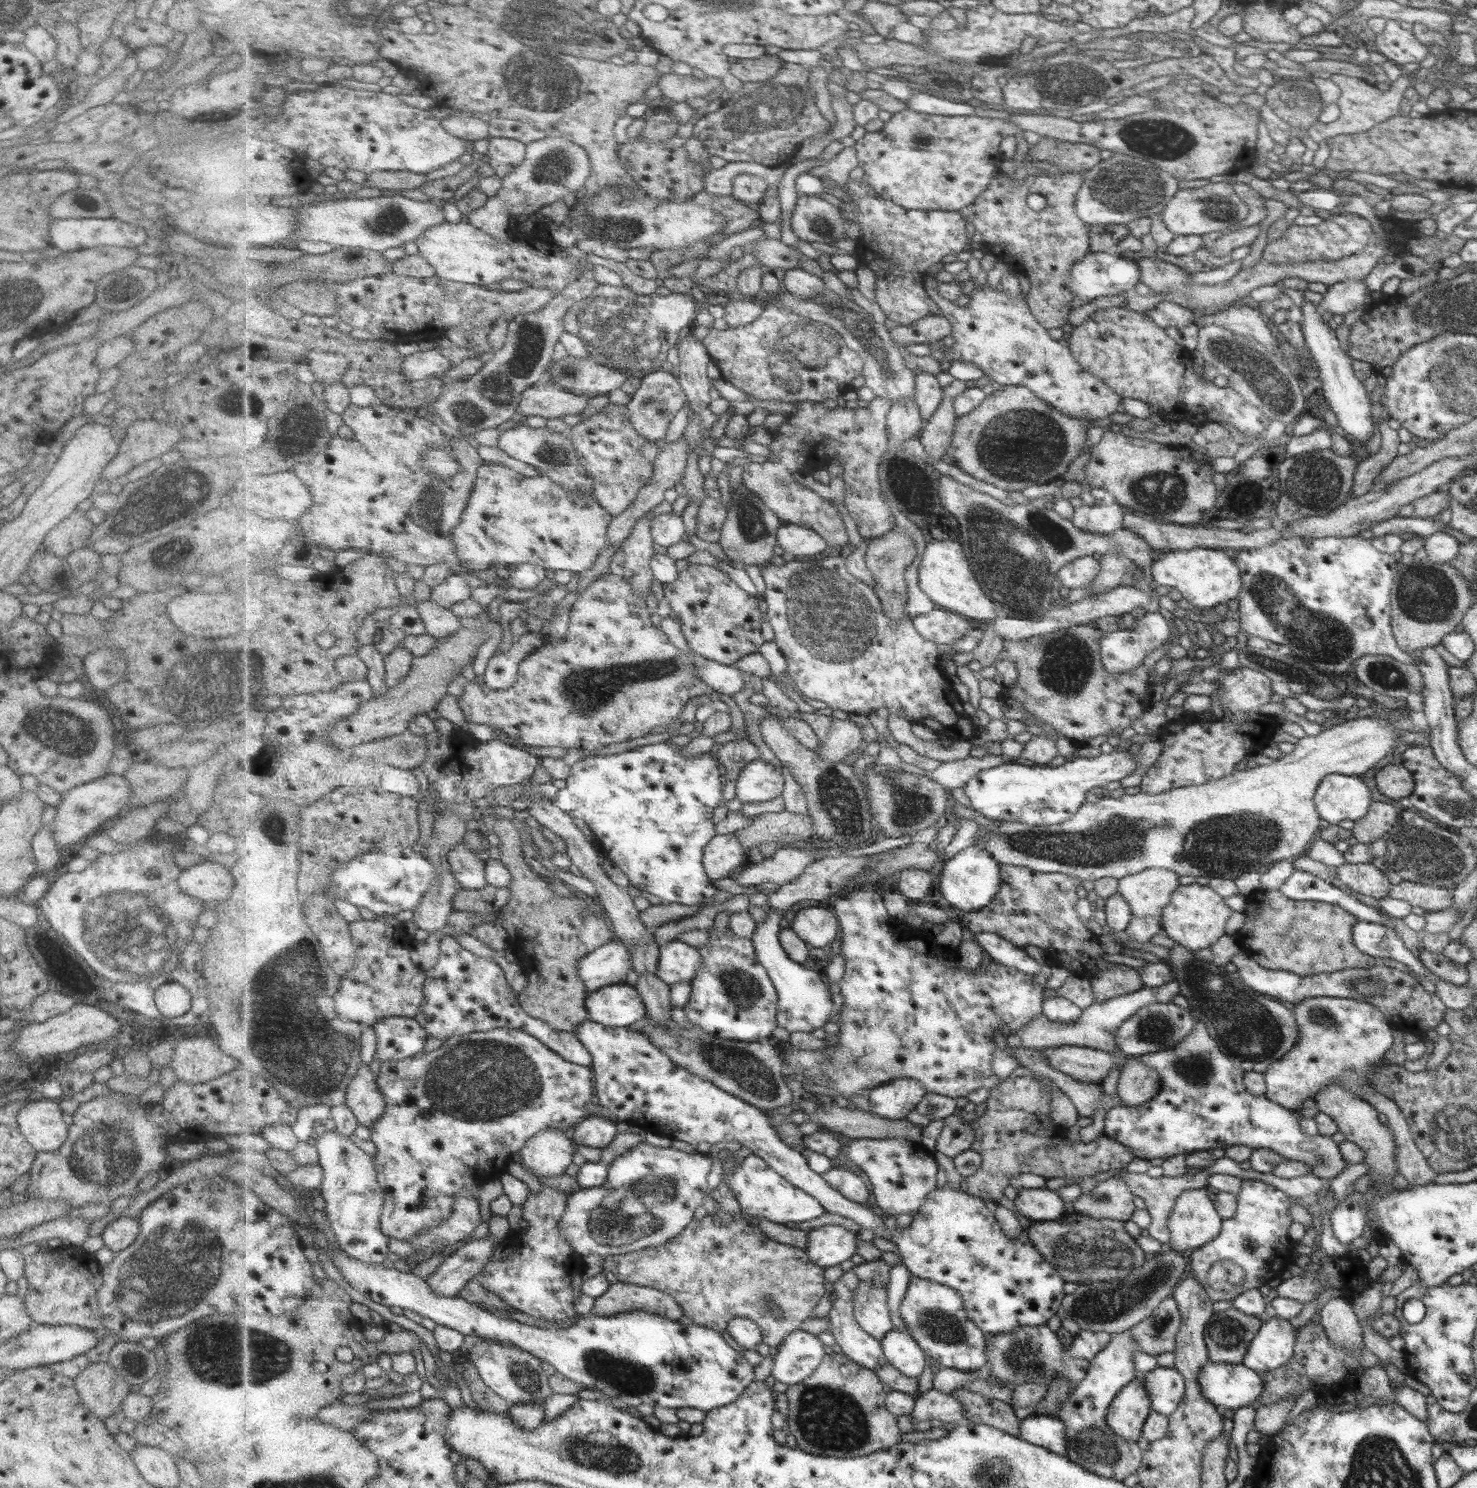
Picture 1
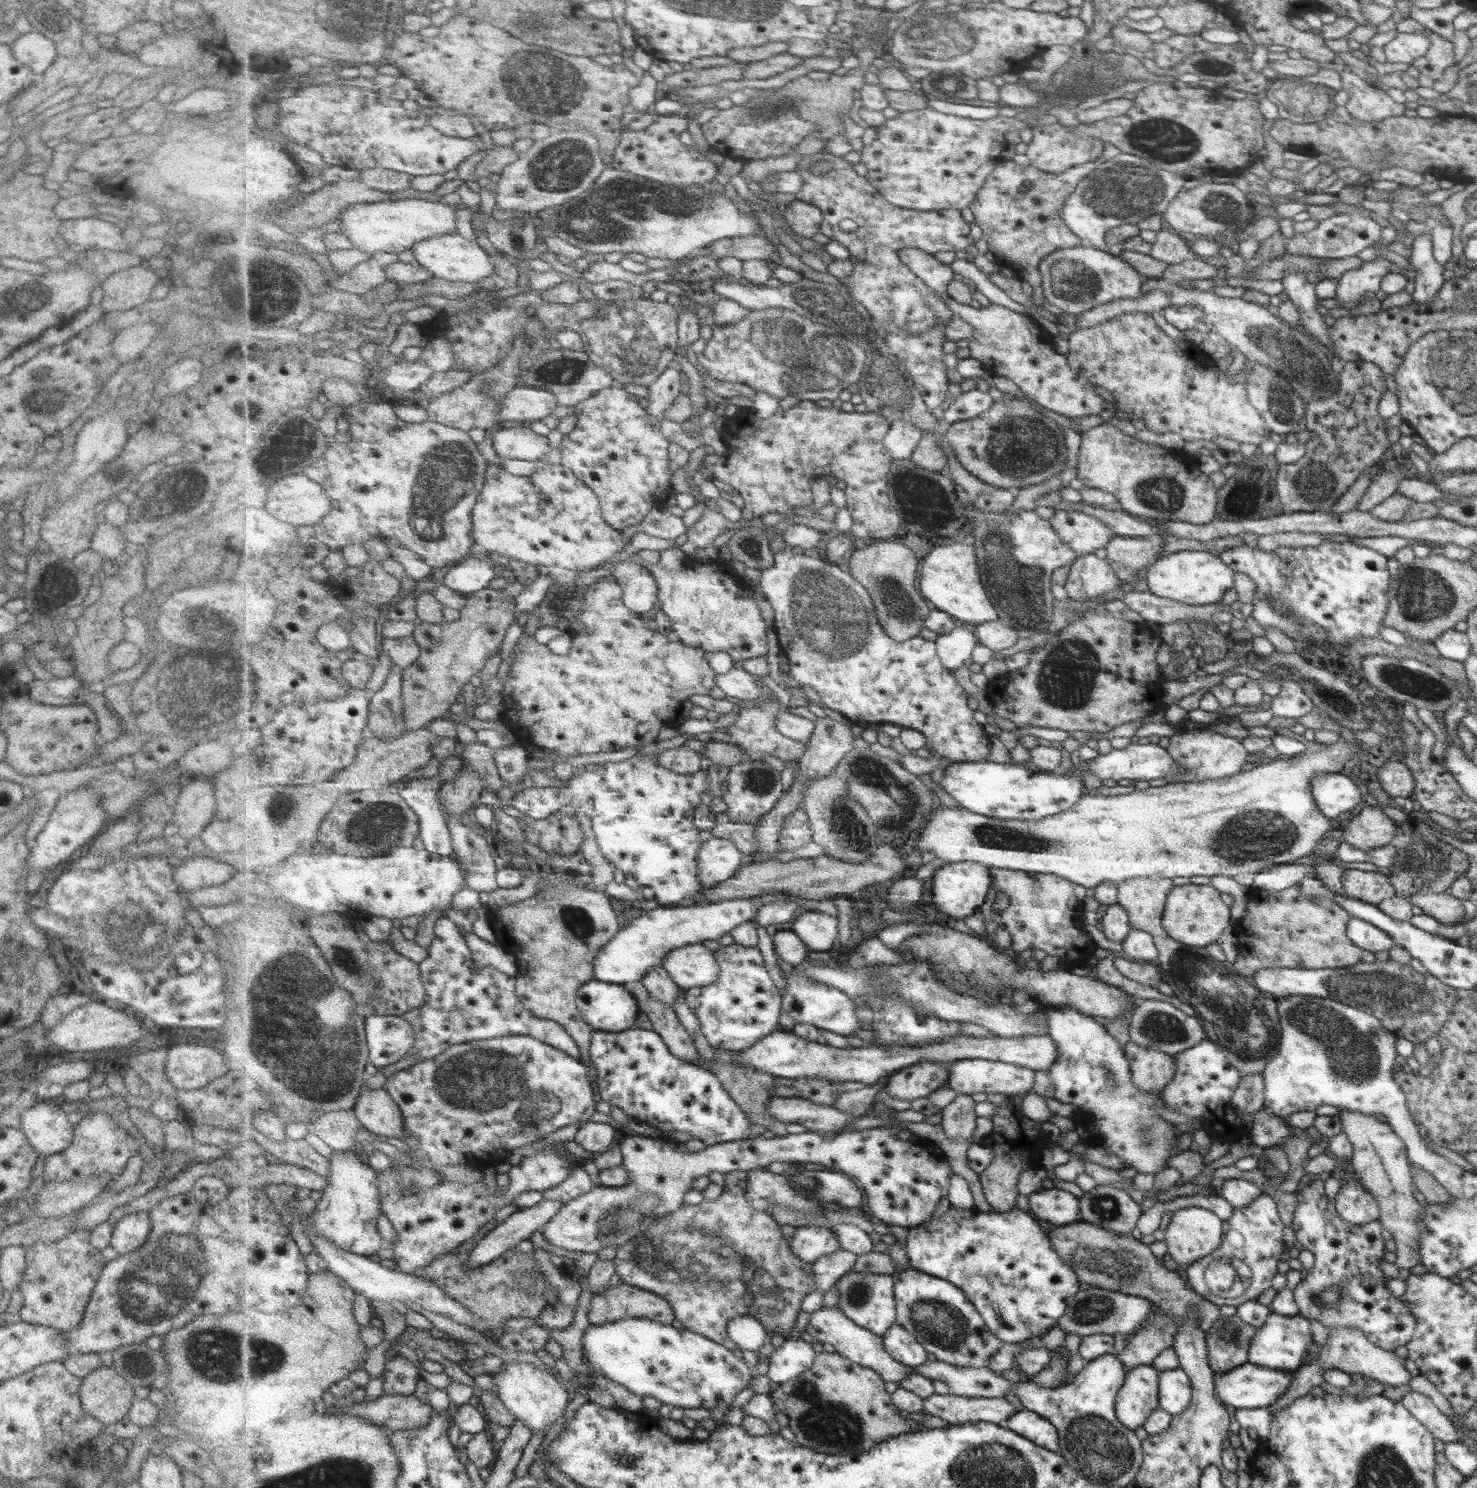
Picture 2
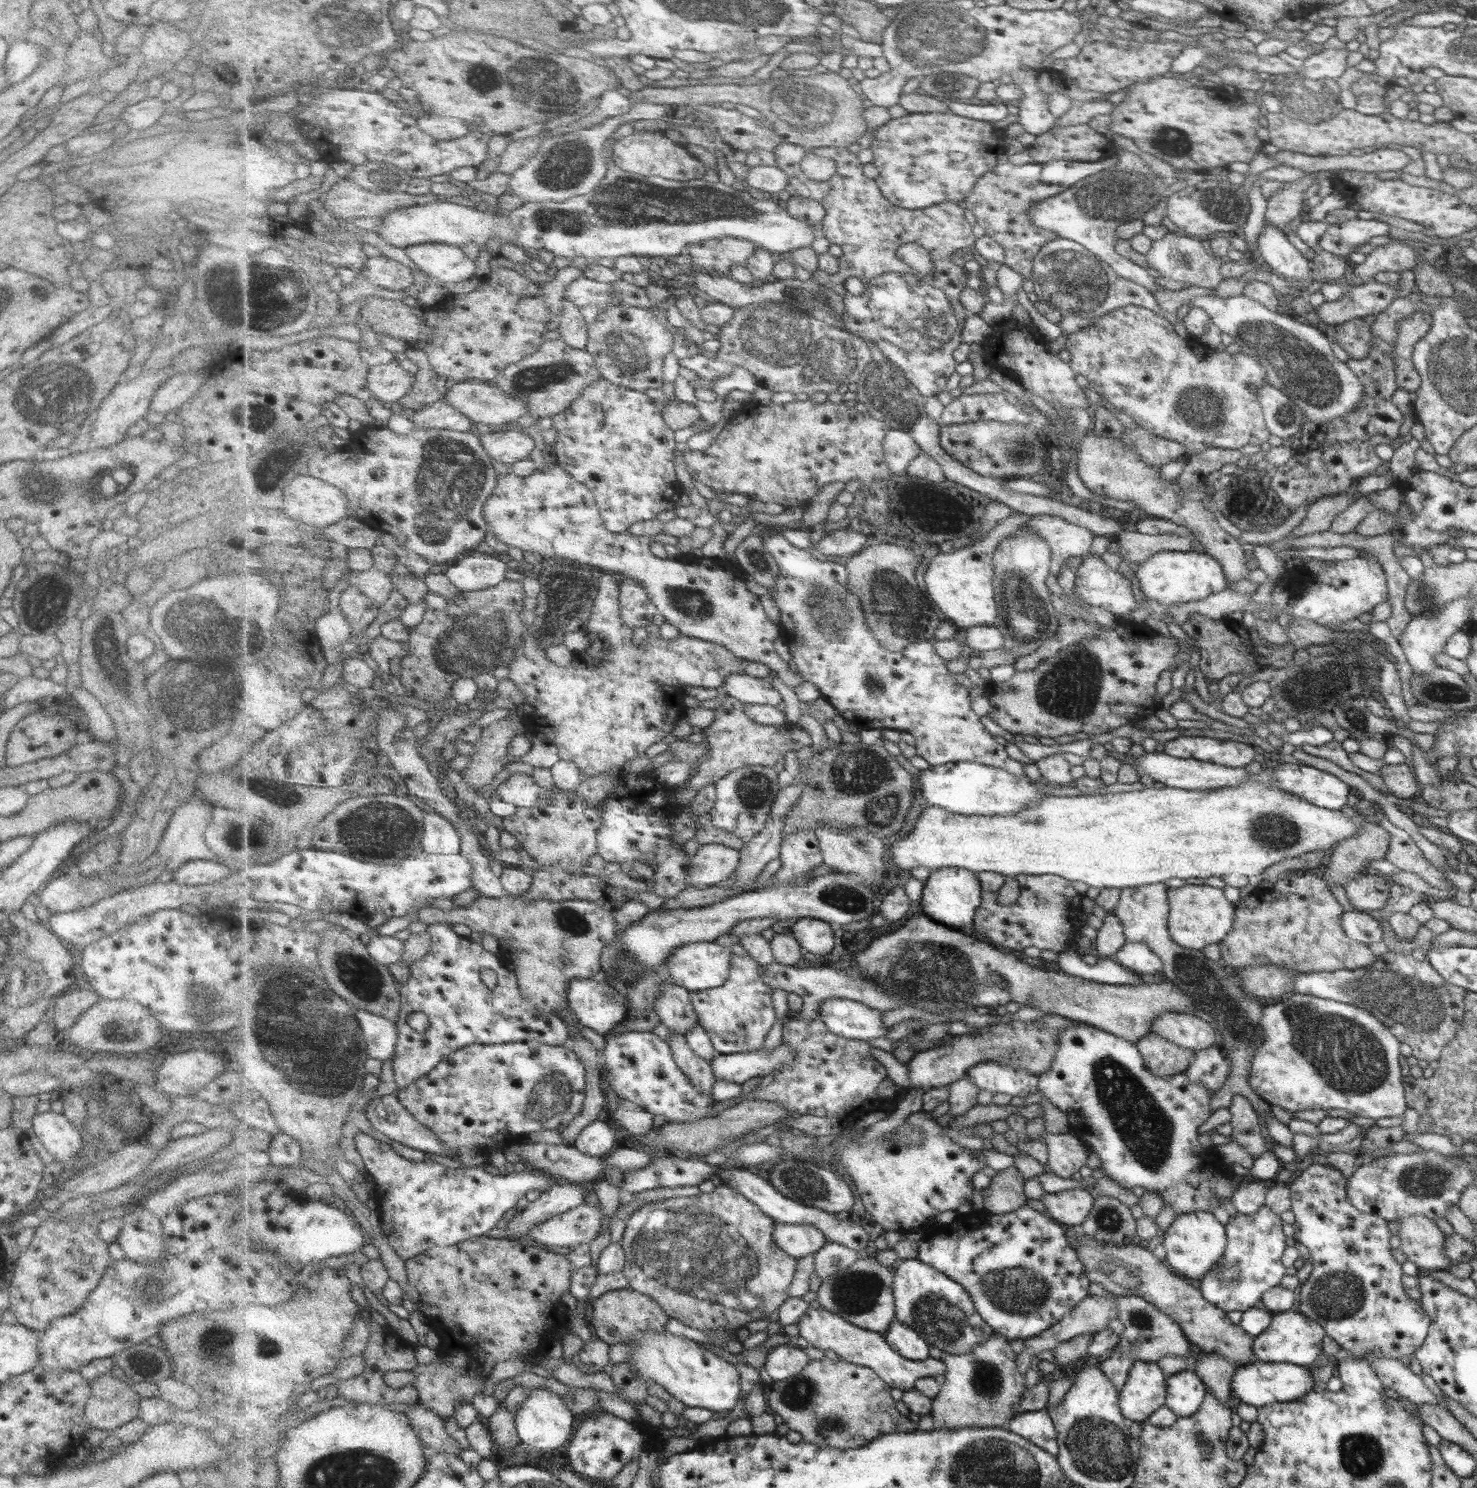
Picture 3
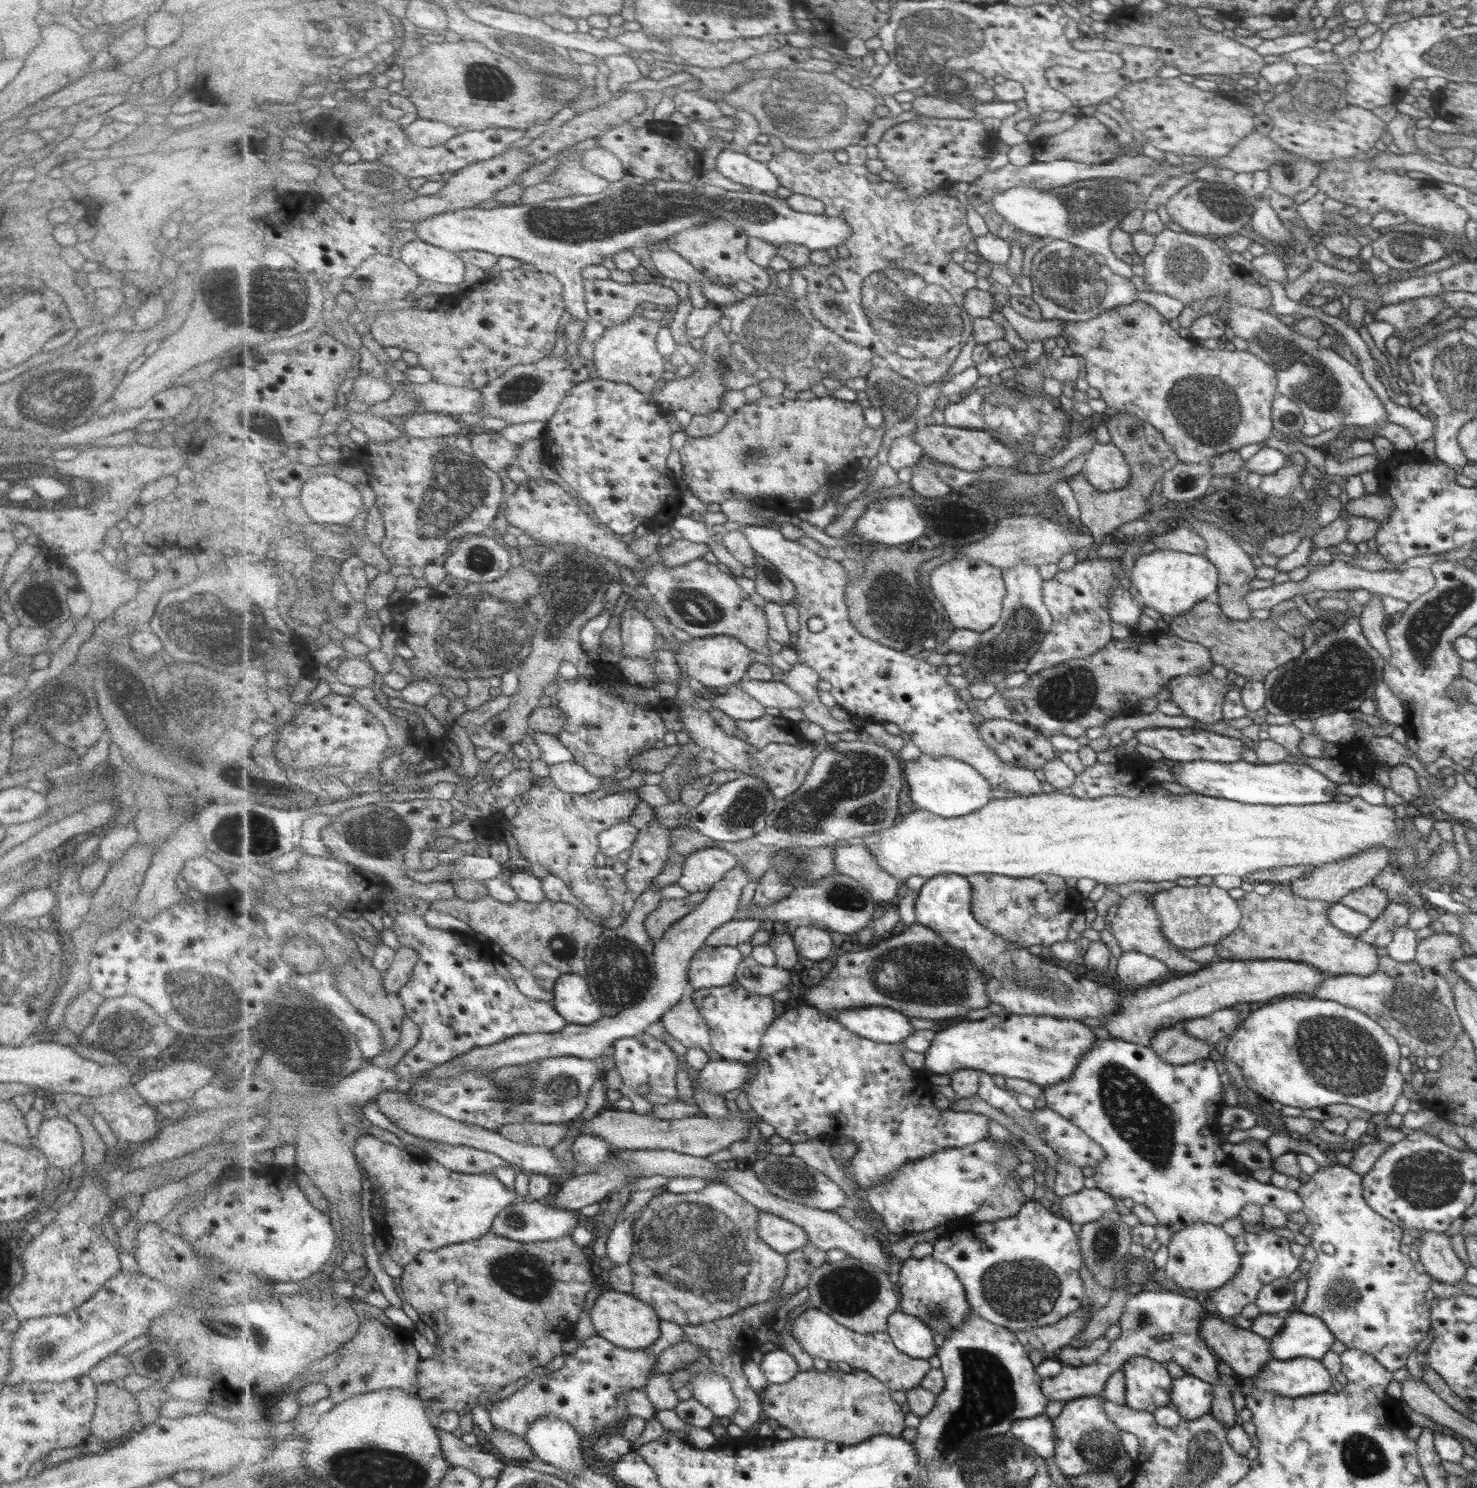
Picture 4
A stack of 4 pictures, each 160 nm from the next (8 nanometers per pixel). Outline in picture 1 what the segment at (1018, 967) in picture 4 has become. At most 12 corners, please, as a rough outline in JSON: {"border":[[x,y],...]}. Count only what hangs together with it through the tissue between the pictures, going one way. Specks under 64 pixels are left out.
{"border":[[976,843],[948,859],[940,890],[966,912],[993,904],[1003,866]]}

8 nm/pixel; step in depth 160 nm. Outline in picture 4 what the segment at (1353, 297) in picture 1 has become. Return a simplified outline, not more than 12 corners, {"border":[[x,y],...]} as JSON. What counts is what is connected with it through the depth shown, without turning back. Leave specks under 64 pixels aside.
{"border":[[1390,231],[1371,241],[1393,272],[1444,256],[1436,237]]}

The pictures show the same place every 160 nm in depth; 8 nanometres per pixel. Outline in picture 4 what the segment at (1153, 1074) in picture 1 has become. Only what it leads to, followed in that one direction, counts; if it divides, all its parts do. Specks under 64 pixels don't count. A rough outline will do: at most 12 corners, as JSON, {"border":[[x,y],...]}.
{"border":[[1176,1027],[1150,1044],[1174,1066],[1209,1059],[1216,1046]]}

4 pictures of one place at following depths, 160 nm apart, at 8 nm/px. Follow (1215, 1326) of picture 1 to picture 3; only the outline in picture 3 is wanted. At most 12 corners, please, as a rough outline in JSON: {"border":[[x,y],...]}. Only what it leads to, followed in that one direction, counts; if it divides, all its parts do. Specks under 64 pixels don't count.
{"border":[[1199,1353],[1193,1370],[1220,1402],[1231,1400],[1237,1367],[1223,1354]]}

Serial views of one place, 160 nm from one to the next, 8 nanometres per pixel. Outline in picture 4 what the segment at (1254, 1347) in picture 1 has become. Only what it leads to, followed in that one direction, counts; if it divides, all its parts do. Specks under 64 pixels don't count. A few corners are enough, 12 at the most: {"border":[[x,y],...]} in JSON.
{"border":[[1294,1310],[1269,1341],[1273,1360],[1321,1361],[1335,1339]]}

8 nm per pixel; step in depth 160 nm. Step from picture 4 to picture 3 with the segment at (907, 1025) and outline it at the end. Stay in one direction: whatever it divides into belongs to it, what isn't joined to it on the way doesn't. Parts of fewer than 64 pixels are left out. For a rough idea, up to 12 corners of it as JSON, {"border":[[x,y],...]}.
{"border":[[830,998],[822,1019],[834,1034],[887,1038],[884,1013],[862,1002]]}

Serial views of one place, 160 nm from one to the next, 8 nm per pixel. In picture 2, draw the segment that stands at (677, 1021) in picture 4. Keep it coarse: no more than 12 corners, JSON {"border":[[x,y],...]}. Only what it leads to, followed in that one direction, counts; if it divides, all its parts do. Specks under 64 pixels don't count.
{"border":[[664,965],[642,983],[654,998],[677,1012],[682,988]]}

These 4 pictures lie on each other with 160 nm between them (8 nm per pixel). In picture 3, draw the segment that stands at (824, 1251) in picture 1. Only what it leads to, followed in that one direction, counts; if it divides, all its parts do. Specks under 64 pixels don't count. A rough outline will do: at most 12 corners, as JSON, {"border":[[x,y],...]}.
{"border":[[777,1223],[777,1243],[794,1258],[828,1244],[812,1224]]}

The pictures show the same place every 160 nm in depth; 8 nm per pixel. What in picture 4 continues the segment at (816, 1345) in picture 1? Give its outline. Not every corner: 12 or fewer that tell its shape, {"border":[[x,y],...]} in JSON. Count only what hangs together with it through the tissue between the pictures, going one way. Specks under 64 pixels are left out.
{"border":[[780,1348],[764,1354],[771,1384],[786,1384],[801,1372],[798,1360]]}

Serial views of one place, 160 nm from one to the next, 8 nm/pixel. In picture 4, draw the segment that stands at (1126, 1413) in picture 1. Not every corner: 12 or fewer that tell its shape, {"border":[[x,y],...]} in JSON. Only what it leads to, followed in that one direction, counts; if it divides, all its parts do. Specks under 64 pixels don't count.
{"border":[[1133,1356],[1121,1368],[1126,1406],[1153,1413],[1171,1404],[1164,1364]]}

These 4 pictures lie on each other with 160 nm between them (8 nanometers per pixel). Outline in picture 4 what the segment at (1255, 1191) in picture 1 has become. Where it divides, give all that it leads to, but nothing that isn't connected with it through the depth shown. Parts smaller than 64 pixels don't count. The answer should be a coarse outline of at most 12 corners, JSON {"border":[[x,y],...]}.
{"border":[[1264,1230],[1233,1237],[1242,1268],[1209,1293],[1236,1316],[1300,1266],[1288,1240]]}

